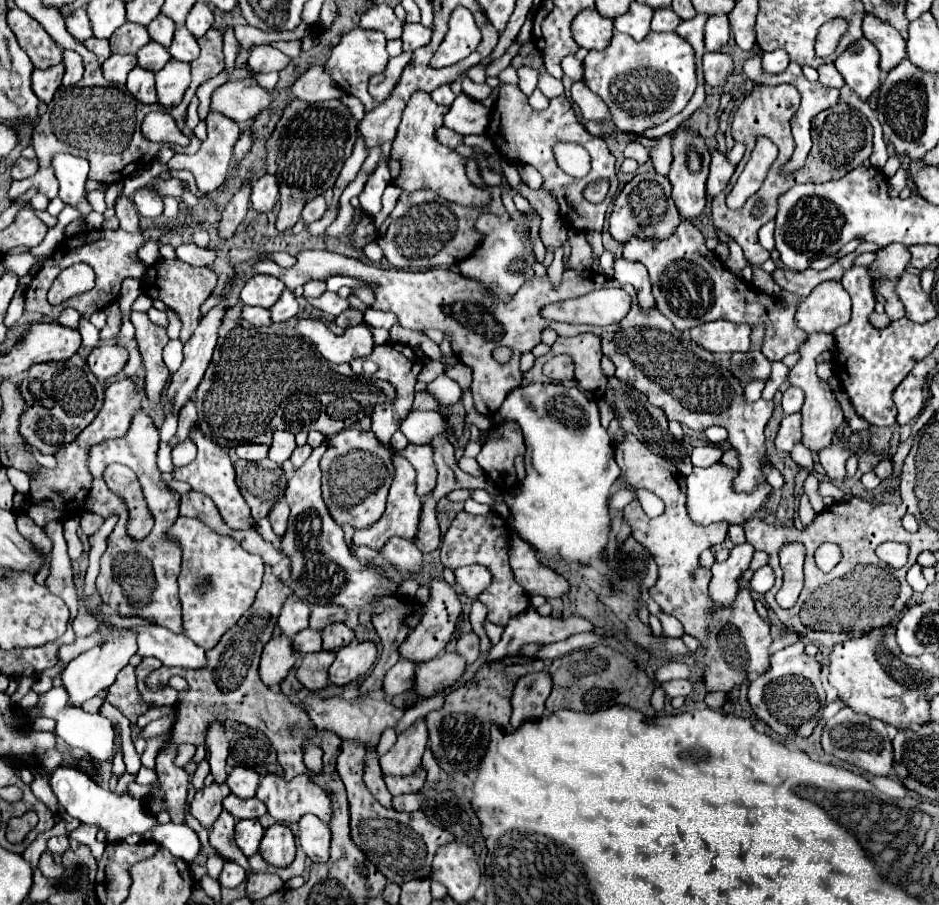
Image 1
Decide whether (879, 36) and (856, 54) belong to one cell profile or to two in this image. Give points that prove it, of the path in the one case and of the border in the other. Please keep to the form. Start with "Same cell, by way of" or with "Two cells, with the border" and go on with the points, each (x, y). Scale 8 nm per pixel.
Two cells, with the border (864, 38), (867, 38), (879, 50), (879, 67), (882, 72)

